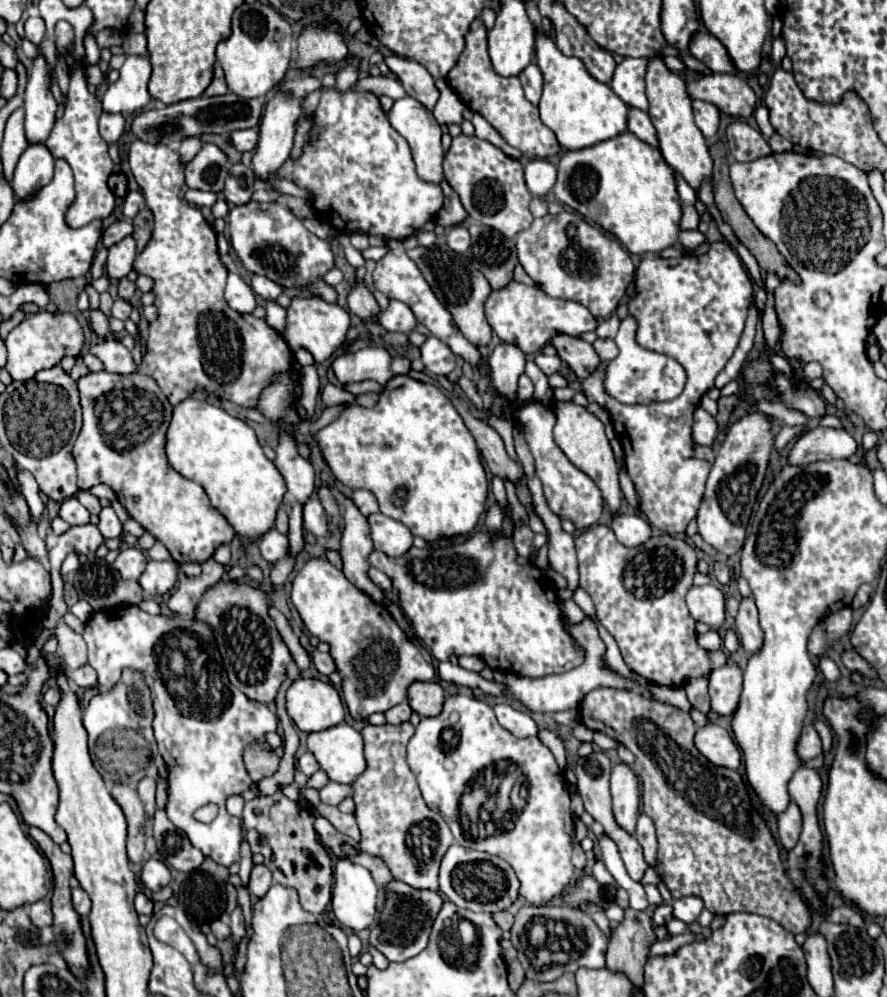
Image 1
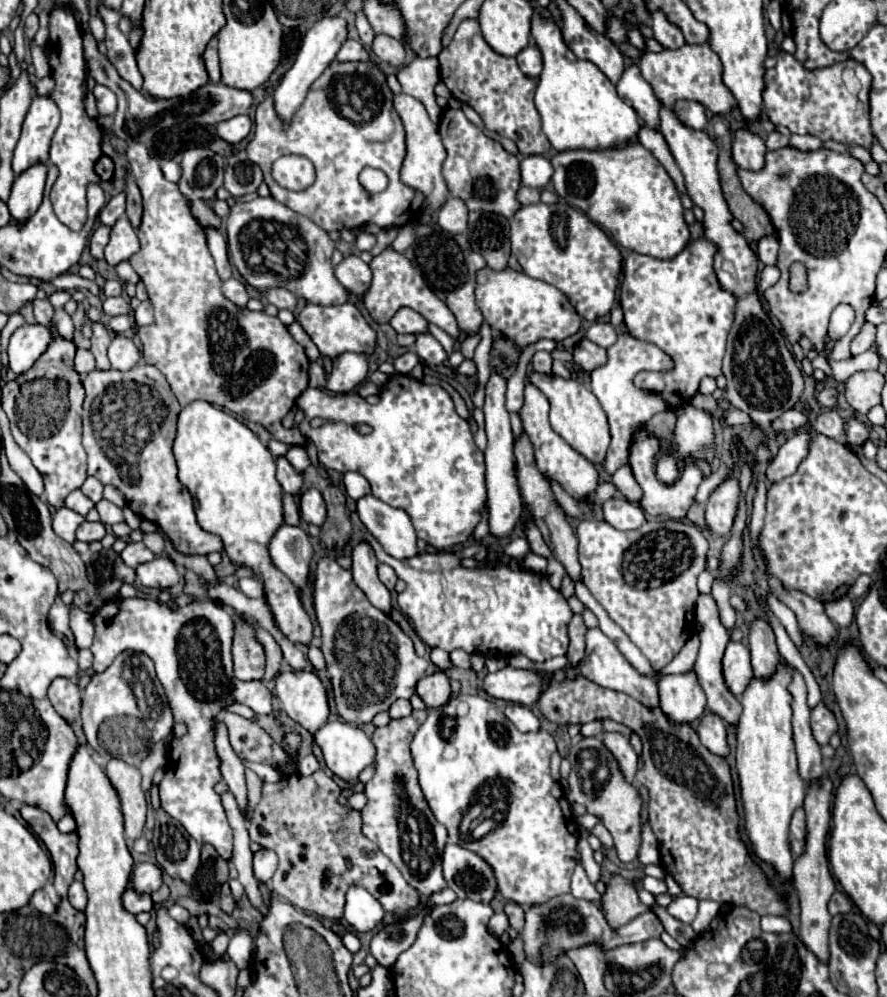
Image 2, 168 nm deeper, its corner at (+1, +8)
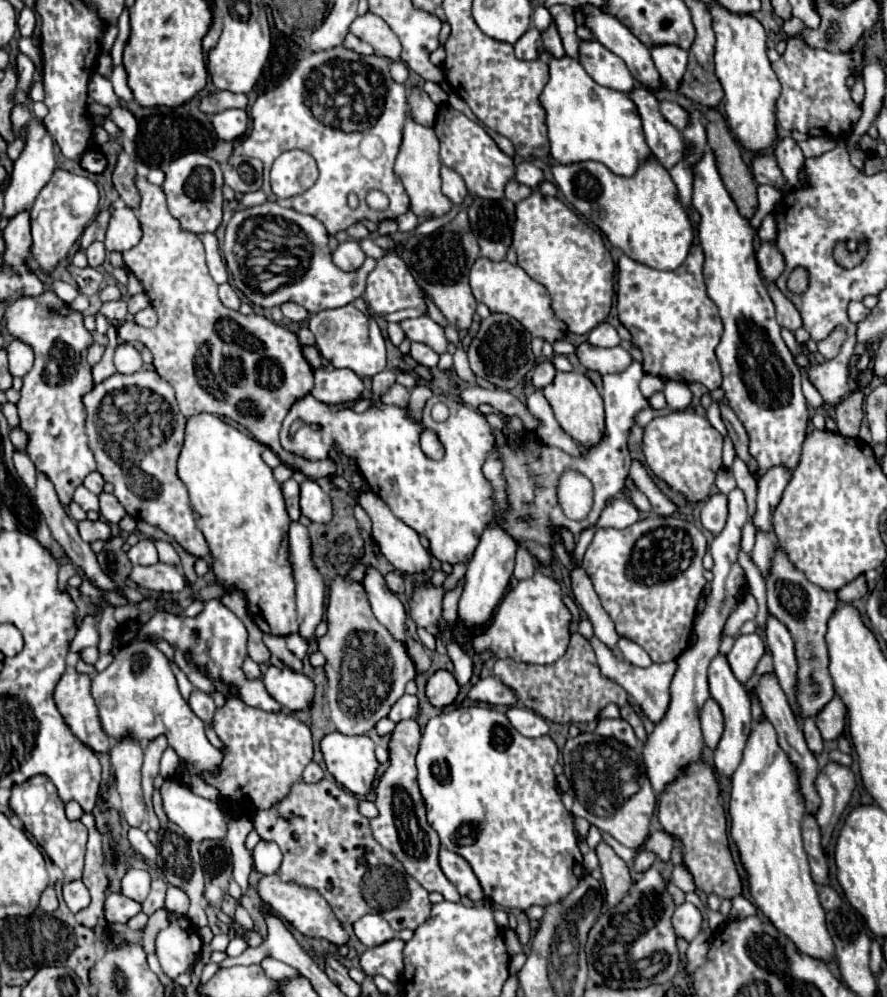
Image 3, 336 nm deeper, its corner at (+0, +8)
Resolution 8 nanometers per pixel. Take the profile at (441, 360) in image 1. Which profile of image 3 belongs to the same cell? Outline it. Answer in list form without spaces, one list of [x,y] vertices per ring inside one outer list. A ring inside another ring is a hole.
[[[412,343],[410,347],[410,355],[412,359],[416,359],[420,365],[426,365],[426,367],[436,367],[438,365],[438,359],[440,355],[434,353],[434,349],[430,349],[426,343]]]

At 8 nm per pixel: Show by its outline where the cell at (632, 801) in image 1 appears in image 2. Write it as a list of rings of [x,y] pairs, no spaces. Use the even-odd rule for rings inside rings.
[[[603,733],[603,743],[617,757],[625,777],[629,777],[629,781],[633,781],[635,773],[637,773],[637,753],[633,751],[629,737],[625,737],[621,733]]]

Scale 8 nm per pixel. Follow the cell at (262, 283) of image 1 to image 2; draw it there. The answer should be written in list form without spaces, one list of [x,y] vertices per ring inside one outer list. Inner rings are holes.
[[[277,287],[277,289],[267,289],[265,291],[265,297],[271,305],[275,305],[277,309],[289,309],[289,311],[295,311],[295,305],[297,305],[297,297],[283,289],[283,287]]]

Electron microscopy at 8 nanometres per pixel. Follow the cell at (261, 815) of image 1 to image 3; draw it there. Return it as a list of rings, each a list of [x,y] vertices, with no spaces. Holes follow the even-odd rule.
[[[332,777],[318,783],[294,783],[278,805],[254,813],[254,831],[280,847],[284,859],[278,875],[282,881],[318,889],[342,925],[352,925],[364,913],[380,913],[392,929],[400,931],[404,927],[416,929],[430,917],[428,891],[402,869],[390,851],[376,843],[368,819],[358,811],[356,795],[342,789]],[[376,877],[382,877],[382,885],[368,881]],[[364,879],[366,897],[362,893]]]

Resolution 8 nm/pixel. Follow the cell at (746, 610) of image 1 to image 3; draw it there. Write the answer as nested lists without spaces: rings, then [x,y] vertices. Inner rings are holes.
[[[774,671],[770,673],[764,673],[758,681],[758,685],[750,691],[750,697],[756,697],[762,705],[762,711],[764,715],[768,717],[768,721],[774,725],[774,729],[778,731],[778,741],[780,741],[780,747],[790,755],[792,763],[798,767],[798,773],[800,773],[800,791],[802,795],[806,797],[806,811],[814,813],[818,809],[818,795],[814,791],[814,779],[816,779],[816,769],[818,769],[818,763],[816,763],[816,757],[810,753],[806,741],[804,741],[804,733],[802,729],[798,727],[792,711],[790,711],[790,705],[786,701],[786,695],[782,691],[782,687],[778,685],[778,677],[774,677]]]

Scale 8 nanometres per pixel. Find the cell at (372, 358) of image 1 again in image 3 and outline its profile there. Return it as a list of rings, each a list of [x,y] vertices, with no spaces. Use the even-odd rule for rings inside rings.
[[[332,369],[326,373],[326,379],[322,383],[320,391],[312,391],[316,399],[328,405],[336,403],[346,403],[346,401],[356,401],[360,399],[360,393],[364,389],[362,379],[350,371],[350,369]]]

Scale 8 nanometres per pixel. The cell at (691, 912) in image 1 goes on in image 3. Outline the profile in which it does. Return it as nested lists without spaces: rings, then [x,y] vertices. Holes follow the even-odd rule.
[[[686,901],[676,907],[674,917],[672,917],[672,925],[674,925],[678,937],[692,941],[700,933],[700,923],[702,923],[702,913],[694,903]]]

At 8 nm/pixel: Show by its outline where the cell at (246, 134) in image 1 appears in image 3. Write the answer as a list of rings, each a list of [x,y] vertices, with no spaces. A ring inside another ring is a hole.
[[[226,109],[226,111],[214,115],[212,125],[220,139],[236,141],[248,129],[248,115],[242,109]]]

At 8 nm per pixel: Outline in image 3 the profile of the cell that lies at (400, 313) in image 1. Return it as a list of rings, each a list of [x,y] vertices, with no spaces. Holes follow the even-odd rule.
[[[422,315],[416,319],[406,319],[400,323],[400,327],[410,341],[422,341],[422,343],[430,345],[436,353],[444,353],[448,347],[444,329],[438,323],[434,323],[428,315]]]

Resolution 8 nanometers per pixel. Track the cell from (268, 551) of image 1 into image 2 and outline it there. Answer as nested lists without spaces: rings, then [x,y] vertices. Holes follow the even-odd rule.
[[[281,525],[269,543],[269,553],[277,569],[281,569],[297,589],[303,589],[309,581],[309,567],[313,559],[313,547],[309,535],[301,527]]]

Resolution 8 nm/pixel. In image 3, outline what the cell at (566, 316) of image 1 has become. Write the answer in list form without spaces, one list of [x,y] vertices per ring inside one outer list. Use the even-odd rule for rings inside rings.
[[[486,257],[476,259],[472,271],[470,271],[470,285],[472,293],[478,303],[484,303],[492,313],[506,313],[512,315],[516,321],[520,321],[534,337],[544,339],[546,343],[560,341],[568,335],[566,323],[558,321],[554,317],[554,309],[550,305],[550,295],[546,293],[546,287],[534,281],[526,275],[526,271],[518,265],[510,265],[508,261],[490,261]]]

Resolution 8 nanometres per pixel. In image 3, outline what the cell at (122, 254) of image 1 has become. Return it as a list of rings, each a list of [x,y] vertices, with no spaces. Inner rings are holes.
[[[116,207],[112,217],[110,217],[110,225],[108,225],[108,233],[106,233],[106,251],[108,253],[124,253],[128,249],[132,249],[134,245],[138,245],[138,241],[142,239],[142,231],[140,231],[140,223],[134,215],[134,211],[130,207]]]

